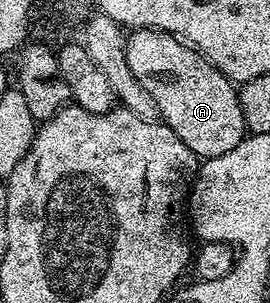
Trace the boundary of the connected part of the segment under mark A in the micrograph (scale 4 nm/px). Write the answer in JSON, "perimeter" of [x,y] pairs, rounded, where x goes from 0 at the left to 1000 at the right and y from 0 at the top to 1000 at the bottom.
{"perimeter":[[[489,96],[467,116],[467,132],[470,208],[478,224],[493,224],[493,251],[507,251],[522,290],[567,317],[585,386],[726,515],[763,528],[878,488],[878,475],[907,452],[907,419],[874,274],[848,267],[733,165],[607,99]]]}

